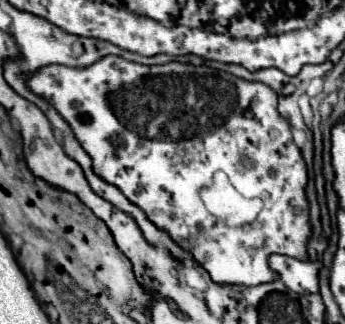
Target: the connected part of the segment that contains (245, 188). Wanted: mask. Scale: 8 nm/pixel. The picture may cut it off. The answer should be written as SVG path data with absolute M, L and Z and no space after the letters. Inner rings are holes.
M103 56L101 60L93 62L91 66L85 68L71 68L71 66L61 66L61 64L49 64L43 66L39 70L35 70L33 74L29 74L27 78L27 86L33 94L41 96L43 100L47 100L59 114L61 118L71 126L77 142L81 144L81 148L89 154L91 158L91 166L93 172L105 180L111 186L117 186L123 196L133 202L135 206L139 206L145 216L159 228L165 230L171 240L181 246L183 250L191 252L193 258L209 272L211 280L215 284L229 284L229 286L259 286L263 282L273 282L277 280L277 274L269 268L269 256L271 254L285 254L285 256L293 256L299 260L309 260L307 254L307 240L311 238L311 224L309 224L309 202L305 196L305 186L307 186L307 164L301 156L301 150L297 148L297 144L293 142L293 134L291 134L291 126L287 122L287 118L283 118L277 110L277 92L273 88L269 88L263 82L249 82L249 80L241 80L229 72L221 72L221 70L213 70L209 66L193 66L193 64L181 64L181 62L167 62L161 66L143 66L137 62L129 62L121 56ZM217 170L223 170L231 184L245 196L245 198L259 198L263 200L263 210L261 216L257 216L257 220L253 220L247 226L241 228L231 228L225 226L221 218L215 218L203 204L199 190L203 186L211 186L213 184L213 176Z

